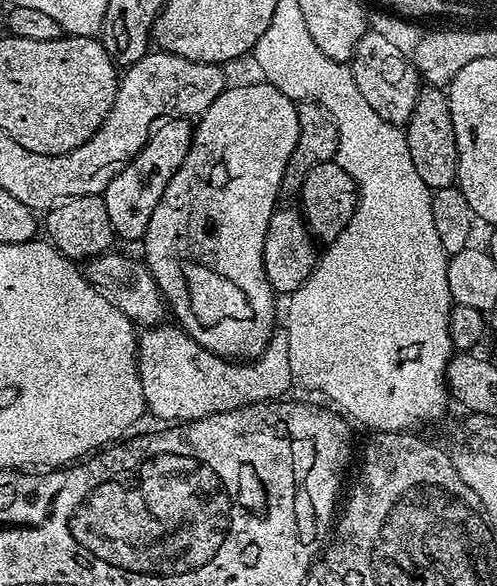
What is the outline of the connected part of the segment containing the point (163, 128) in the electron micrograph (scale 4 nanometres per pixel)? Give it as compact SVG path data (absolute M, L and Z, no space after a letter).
M164 119L152 131L145 146L132 160L109 182L102 193L105 202L105 214L109 214L112 233L123 240L142 241L145 230L149 226L149 218L153 210L157 210L157 202L161 202L161 194L165 186L177 174L181 162L185 162L185 154L189 154L189 146L193 135L193 124L190 119Z

